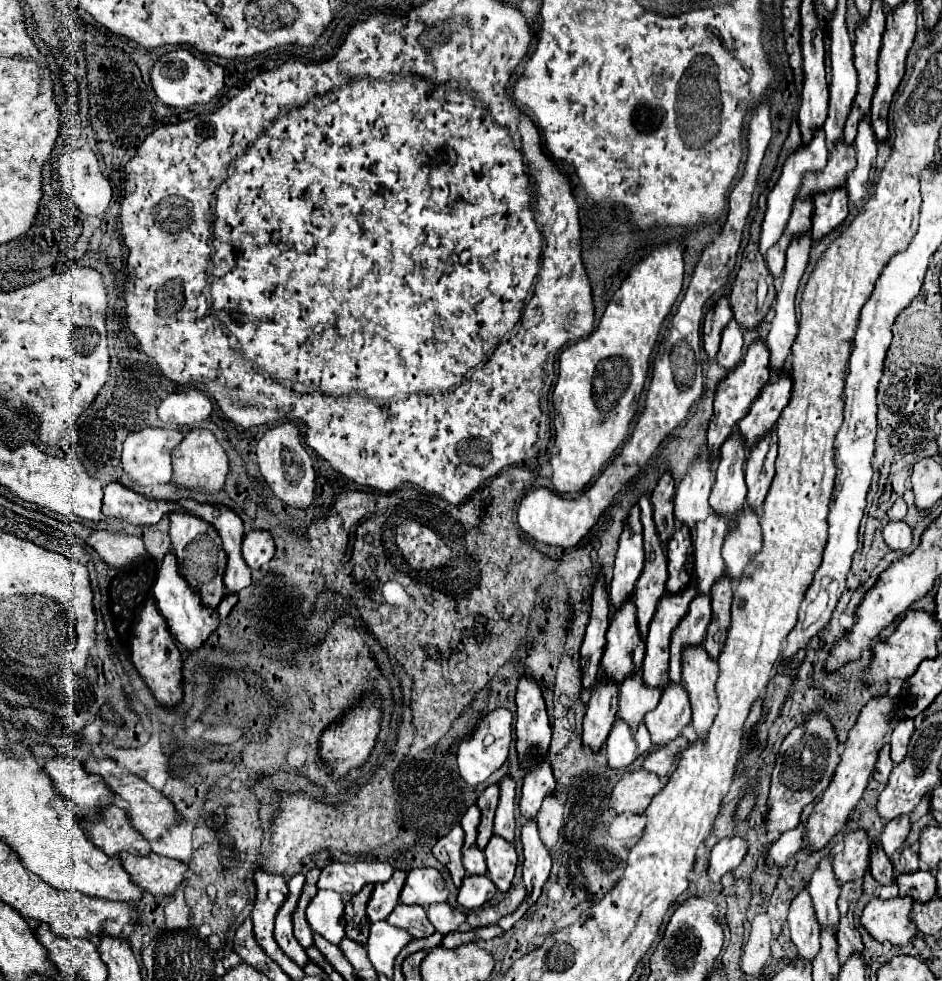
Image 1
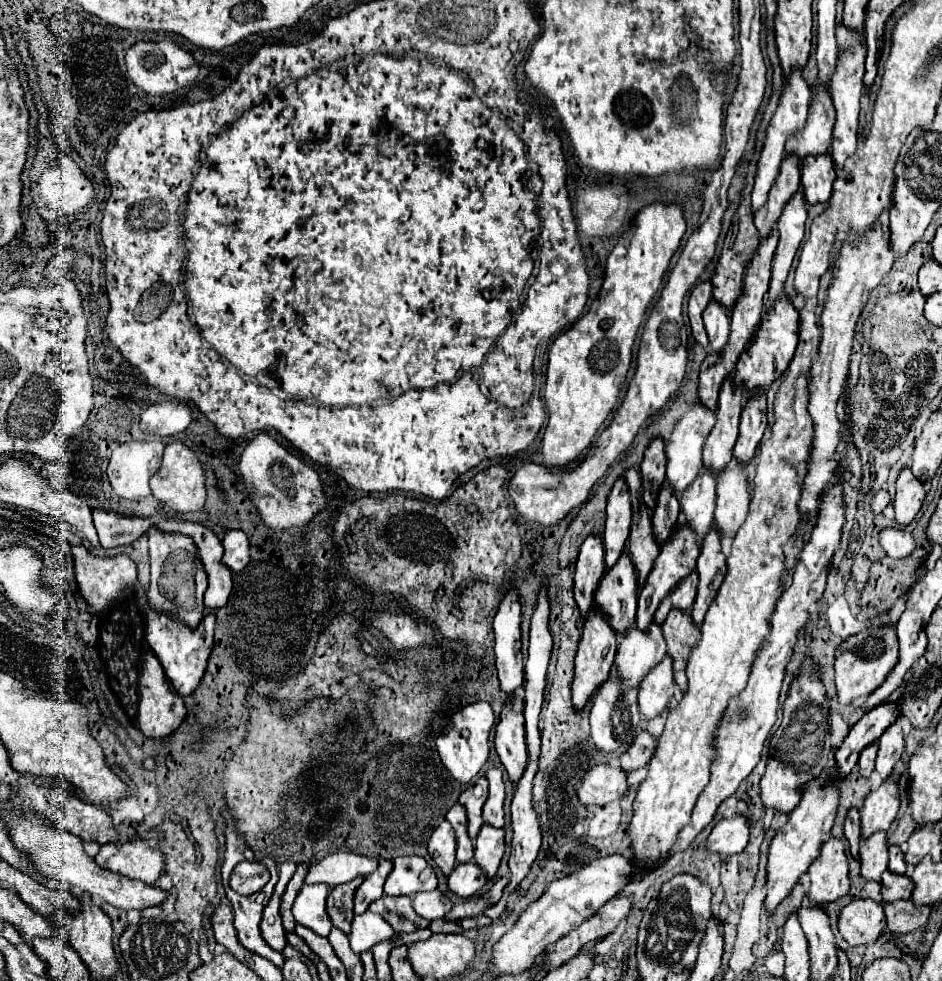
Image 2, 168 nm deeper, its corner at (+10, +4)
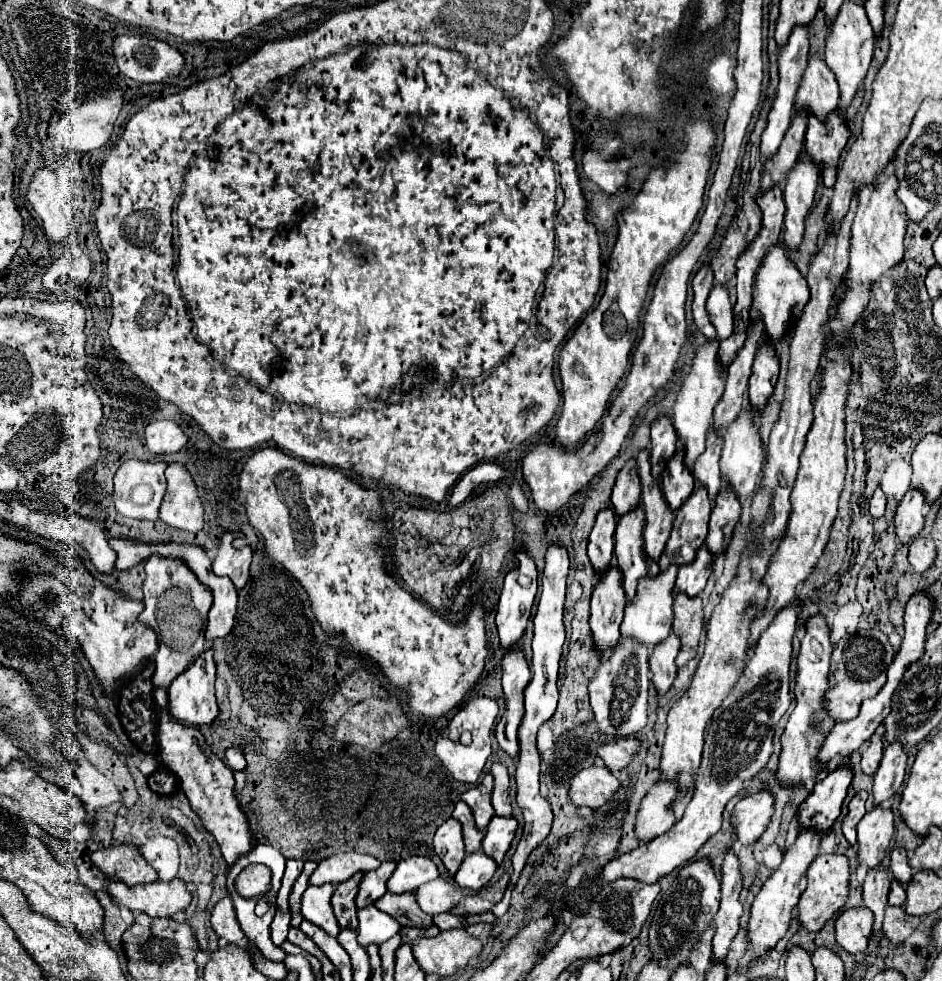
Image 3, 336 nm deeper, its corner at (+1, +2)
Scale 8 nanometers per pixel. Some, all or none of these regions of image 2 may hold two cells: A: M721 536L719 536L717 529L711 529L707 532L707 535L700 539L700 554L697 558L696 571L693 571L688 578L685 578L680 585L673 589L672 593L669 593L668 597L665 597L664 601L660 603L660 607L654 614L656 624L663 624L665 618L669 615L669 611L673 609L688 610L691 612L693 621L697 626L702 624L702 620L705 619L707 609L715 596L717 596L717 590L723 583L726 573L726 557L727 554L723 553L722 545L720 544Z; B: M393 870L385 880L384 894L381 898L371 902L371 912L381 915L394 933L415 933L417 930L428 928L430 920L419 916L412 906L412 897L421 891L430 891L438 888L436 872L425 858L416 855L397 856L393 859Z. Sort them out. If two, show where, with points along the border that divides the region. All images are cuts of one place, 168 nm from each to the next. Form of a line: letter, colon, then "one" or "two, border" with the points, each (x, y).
A: two, border (696, 571), (697, 589), (690, 611)
B: two, border (384, 894), (409, 895), (411, 897)

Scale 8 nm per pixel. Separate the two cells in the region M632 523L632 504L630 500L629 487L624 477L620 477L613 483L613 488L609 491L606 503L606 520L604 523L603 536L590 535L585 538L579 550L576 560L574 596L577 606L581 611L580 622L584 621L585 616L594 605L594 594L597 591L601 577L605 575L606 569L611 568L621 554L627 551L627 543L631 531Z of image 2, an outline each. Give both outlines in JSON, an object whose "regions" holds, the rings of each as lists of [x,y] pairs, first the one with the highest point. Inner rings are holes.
{"regions":[[[[624,477],[613,483],[606,503],[606,520],[604,523],[603,542],[605,545],[605,563],[611,568],[621,554],[627,551],[631,531],[632,504],[629,487]]],[[[590,535],[585,538],[576,560],[574,596],[581,611],[580,622],[594,605],[594,594],[607,569],[603,537]]]]}

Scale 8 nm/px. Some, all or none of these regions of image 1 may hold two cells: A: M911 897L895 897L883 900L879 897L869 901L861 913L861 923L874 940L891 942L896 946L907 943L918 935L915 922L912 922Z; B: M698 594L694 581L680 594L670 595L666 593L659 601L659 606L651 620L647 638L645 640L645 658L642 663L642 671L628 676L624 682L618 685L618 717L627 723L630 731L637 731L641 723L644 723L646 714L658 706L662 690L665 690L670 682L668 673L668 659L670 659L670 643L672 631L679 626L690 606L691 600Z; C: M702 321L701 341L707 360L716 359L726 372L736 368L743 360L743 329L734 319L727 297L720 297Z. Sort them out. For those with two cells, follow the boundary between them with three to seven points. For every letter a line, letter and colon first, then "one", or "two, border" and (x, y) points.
A: one
B: two, border (641, 672), (642, 681), (647, 686), (657, 687), (661, 691)
C: two, border (733, 319), (726, 324), (720, 334), (719, 347), (715, 354), (716, 358)

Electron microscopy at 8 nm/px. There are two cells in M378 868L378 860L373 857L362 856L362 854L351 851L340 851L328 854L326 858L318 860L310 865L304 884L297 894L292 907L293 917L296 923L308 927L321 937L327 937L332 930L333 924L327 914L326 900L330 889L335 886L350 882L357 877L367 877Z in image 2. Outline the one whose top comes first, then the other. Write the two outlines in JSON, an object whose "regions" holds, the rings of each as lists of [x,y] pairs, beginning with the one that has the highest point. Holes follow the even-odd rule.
{"regions":[[[[351,851],[328,854],[310,865],[304,883],[325,884],[332,889],[357,877],[367,877],[378,868],[378,860]]],[[[304,883],[292,907],[296,923],[308,927],[321,937],[327,937],[334,928],[326,909],[328,893],[330,889],[325,884]]]]}

